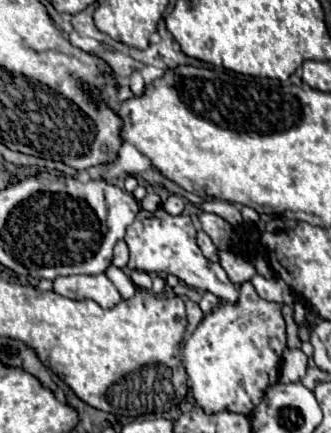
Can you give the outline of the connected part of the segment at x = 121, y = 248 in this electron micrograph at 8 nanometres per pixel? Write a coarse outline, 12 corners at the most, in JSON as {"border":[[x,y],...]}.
{"border":[[123,240],[115,244],[113,266],[125,268],[129,250]]}

